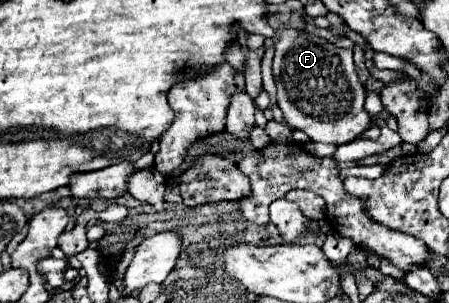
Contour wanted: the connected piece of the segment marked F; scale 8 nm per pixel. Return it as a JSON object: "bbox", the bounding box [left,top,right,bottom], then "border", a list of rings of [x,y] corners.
{"bbox":[274,29,372,145],"border":[[[282,29],[276,31],[274,37],[274,81],[278,87],[278,107],[282,109],[286,121],[294,127],[304,131],[312,141],[318,143],[332,143],[332,145],[344,145],[360,137],[366,129],[372,127],[372,115],[364,109],[366,99],[366,87],[360,83],[356,71],[354,71],[354,59],[352,49],[342,49],[332,45],[330,41],[316,37],[306,31],[296,29]]]}

